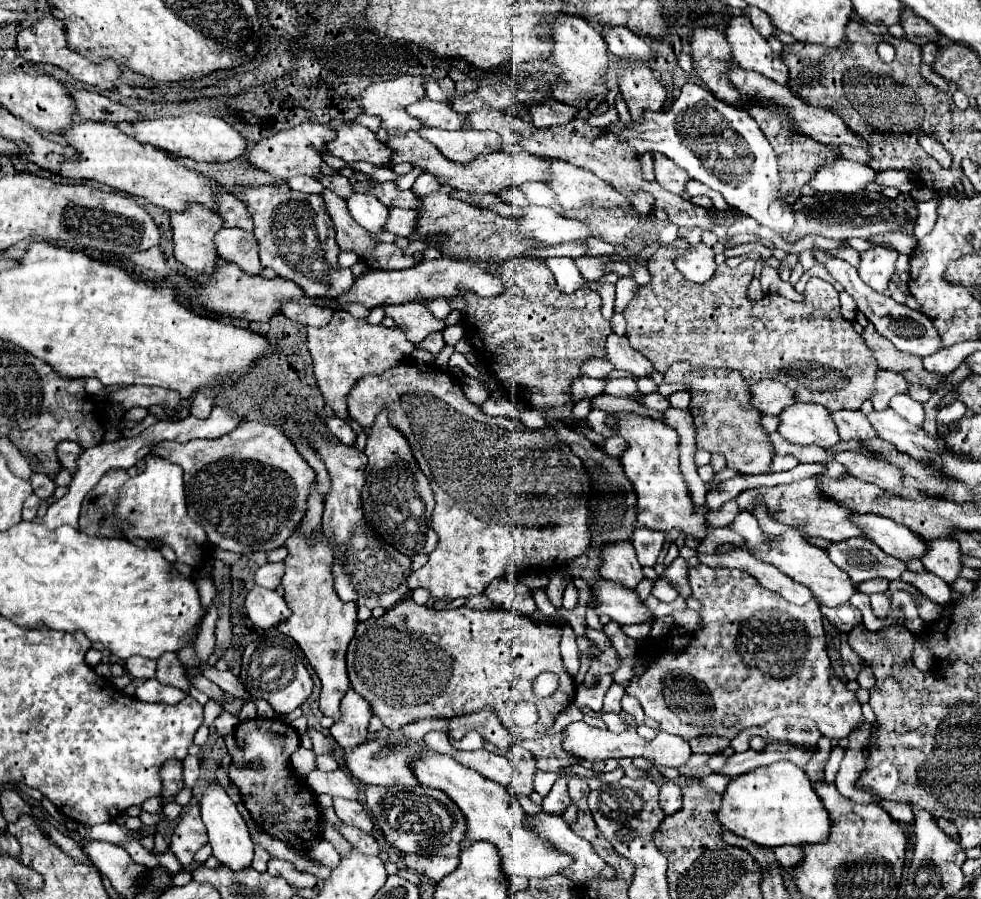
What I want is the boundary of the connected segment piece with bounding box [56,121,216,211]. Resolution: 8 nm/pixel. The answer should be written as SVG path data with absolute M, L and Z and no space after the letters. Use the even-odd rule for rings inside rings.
M72 121L60 135L64 145L74 147L76 155L64 159L60 163L58 177L64 179L88 179L98 181L114 191L124 191L134 197L144 197L148 203L158 205L166 211L184 211L186 203L196 201L212 209L212 199L216 197L212 191L214 179L204 177L192 169L176 165L170 155L152 145L140 143L134 137L122 133L112 123L98 121Z

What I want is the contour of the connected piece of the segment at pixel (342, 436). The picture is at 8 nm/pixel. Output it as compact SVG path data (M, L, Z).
M321 416L321 420L323 420L331 433L336 435L336 438L340 442L346 443L346 445L354 445L354 443L356 443L356 433L354 433L348 422L337 416Z

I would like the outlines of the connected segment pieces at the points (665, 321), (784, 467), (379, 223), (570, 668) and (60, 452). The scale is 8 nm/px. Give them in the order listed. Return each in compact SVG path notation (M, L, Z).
M676 239L670 245L658 247L658 251L648 259L650 283L638 287L634 299L622 313L630 345L646 355L654 363L656 371L664 373L672 361L688 361L700 367L730 367L740 371L748 383L778 379L780 383L794 387L798 403L820 403L832 413L842 409L860 409L860 405L872 397L872 383L878 365L852 323L842 317L838 291L828 281L812 277L804 293L804 303L788 301L782 295L764 295L764 299L752 301L748 299L748 283L756 267L754 259L746 259L736 267L722 263L706 283L698 285L684 279L674 267L674 255L678 255L678 251L686 251L686 247L690 247L686 239Z
M774 457L774 463L770 463L770 473L780 473L780 471L788 471L794 469L798 465L798 461L794 457Z
M352 193L346 199L350 215L370 233L382 231L386 217L388 217L388 207L384 207L374 195L368 193Z
M562 625L562 643L560 643L560 651L562 651L562 661L564 667L568 671L568 675L576 675L578 667L580 667L580 649L576 643L576 635L572 631L570 625Z
M64 441L64 443L58 443L58 447L56 447L58 461L70 471L76 471L76 457L80 455L80 451L82 451L82 447L74 441Z

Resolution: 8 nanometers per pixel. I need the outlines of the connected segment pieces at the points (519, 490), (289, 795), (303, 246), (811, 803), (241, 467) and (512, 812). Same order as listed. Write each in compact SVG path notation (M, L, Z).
M410 361L408 363L400 363L388 371L384 371L382 375L364 375L362 379L358 379L358 383L354 383L354 387L350 389L350 395L346 397L348 399L348 415L350 419L358 421L362 427L370 427L374 423L374 417L376 413L386 405L388 411L390 411L390 421L394 427L398 427L404 437L408 439L412 451L414 451L414 457L422 469L422 473L428 477L430 481L430 487L434 491L434 497L436 497L436 507L434 507L434 513L432 513L432 529L438 533L438 545L436 549L428 555L428 563L414 571L410 577L408 577L408 585L410 589L416 589L416 587L424 587L432 599L456 599L456 597L472 597L472 595L480 595L484 591L484 587L492 581L492 579L498 579L498 577L512 577L512 575L520 575L522 571L528 571L528 569L546 569L546 567L554 567L554 565L562 565L566 563L568 559L572 557L578 557L578 555L584 555L586 549L590 547L590 541L592 541L592 533L588 529L588 509L586 509L586 495L590 491L590 481L582 469L582 461L566 447L562 445L558 439L556 439L556 433L552 429L528 429L526 433L526 427L516 421L516 419L508 419L508 417L488 417L480 411L478 405L470 403L464 393L462 393L462 387L460 383L448 373L432 367L432 365L412 365Z
M256 717L242 721L236 727L234 739L242 749L246 763L252 763L254 759L254 765L258 765L244 771L236 765L230 765L232 779L242 793L250 817L260 825L262 831L284 841L292 849L308 853L320 839L320 811L316 795L310 795L308 787L290 771L290 755L300 745L296 729L280 719Z
M288 185L232 187L230 191L242 193L242 201L254 217L254 235L264 267L274 269L282 279L292 279L312 299L338 299L350 291L354 277L350 269L338 265L340 251L334 239L334 227L320 195L298 193L288 189Z
M776 761L730 779L716 821L730 833L750 839L760 847L824 843L830 833L828 813L812 789L804 769L790 761Z
M246 421L244 429L234 429L220 439L194 439L190 443L162 441L150 451L150 455L162 457L184 469L186 495L190 495L186 497L188 515L204 529L208 541L218 549L248 555L282 547L306 513L306 495L310 493L314 471L298 455L290 439L274 425Z
M422 751L412 757L410 761L412 773L418 777L420 785L434 787L444 791L464 813L466 817L466 837L470 841L490 841L498 847L502 855L502 869L506 875L524 875L524 877L548 877L560 873L564 867L572 863L572 859L564 853L554 851L548 843L534 837L524 829L526 813L522 811L520 803L506 793L506 789L484 775L476 773L470 767L460 765L452 755L444 755L438 751Z

